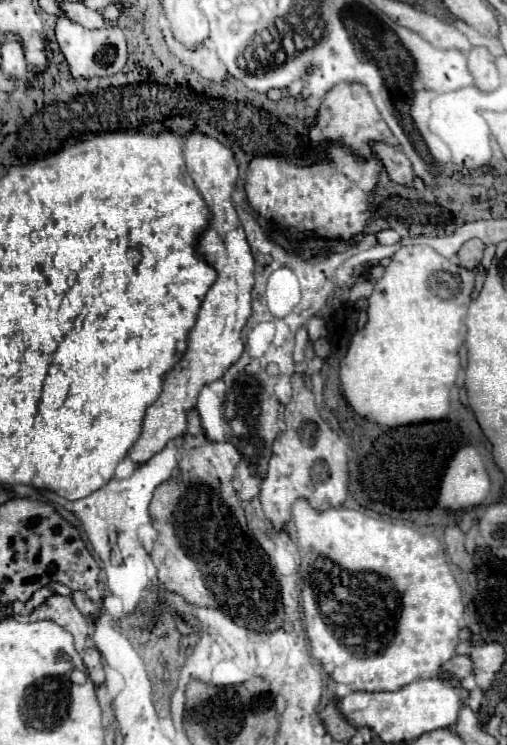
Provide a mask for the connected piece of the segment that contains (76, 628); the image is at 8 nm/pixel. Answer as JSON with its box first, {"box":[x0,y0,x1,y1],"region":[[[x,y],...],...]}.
{"box":[30,594,90,652],"region":[[[52,594],[42,606],[38,606],[30,614],[30,622],[38,622],[38,620],[52,620],[52,622],[60,624],[64,630],[68,630],[74,636],[76,650],[78,652],[84,650],[86,640],[90,636],[90,624],[86,620],[86,616],[80,614],[80,610],[72,602],[72,598]]]}

